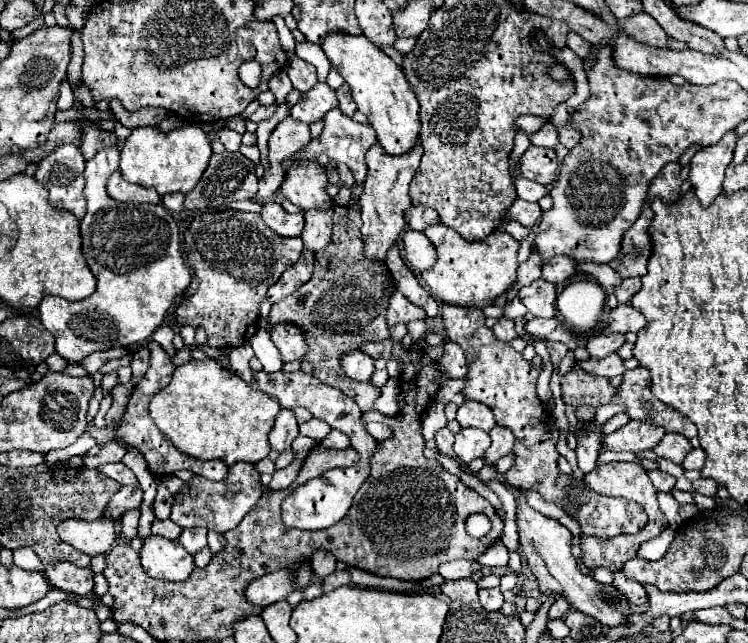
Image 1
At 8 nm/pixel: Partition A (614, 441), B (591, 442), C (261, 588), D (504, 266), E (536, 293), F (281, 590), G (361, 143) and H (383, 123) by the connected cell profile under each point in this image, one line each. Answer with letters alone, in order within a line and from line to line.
A
B
C F
D
E
G
H

